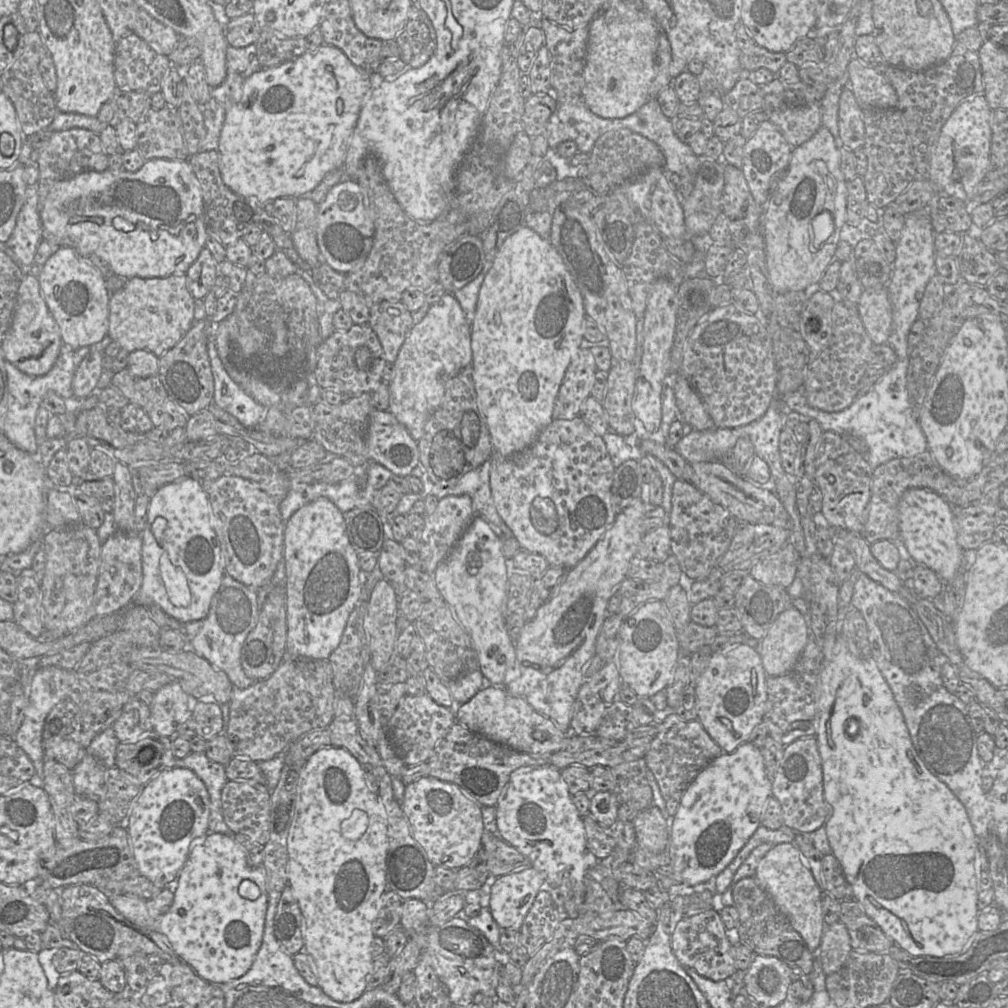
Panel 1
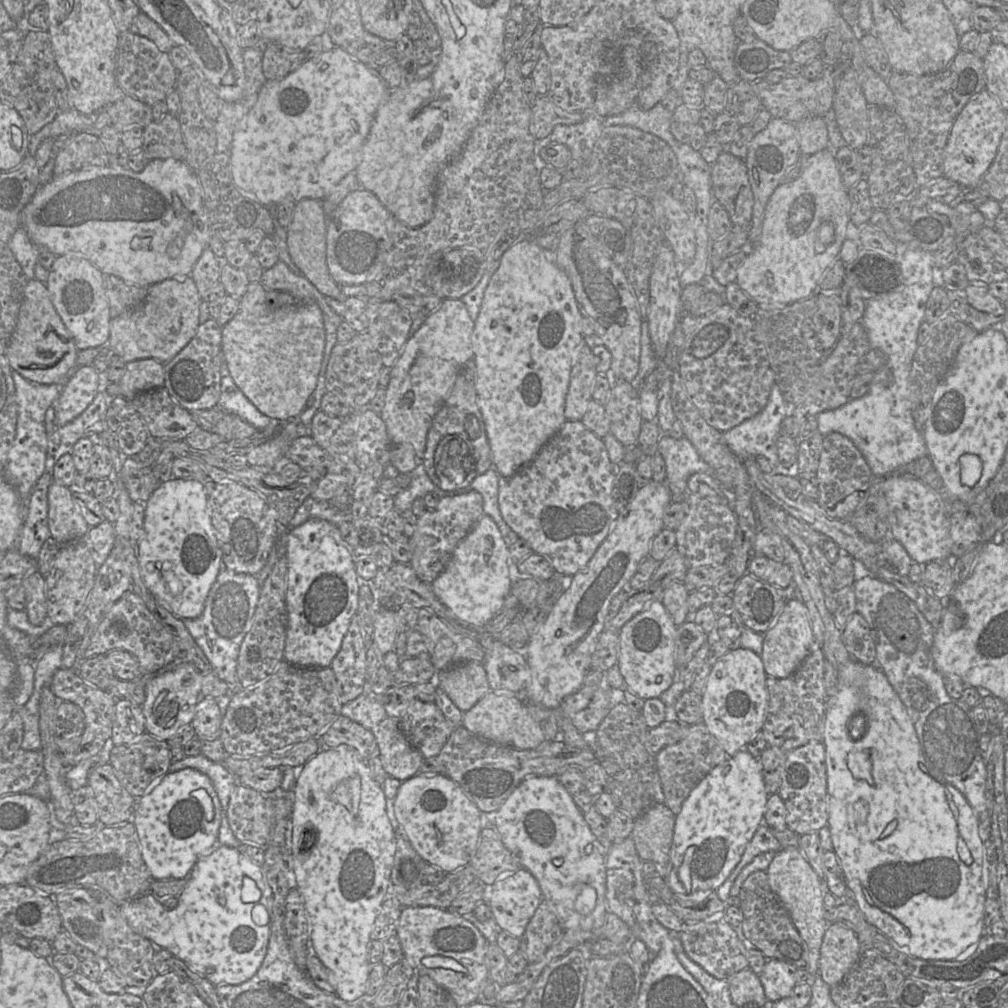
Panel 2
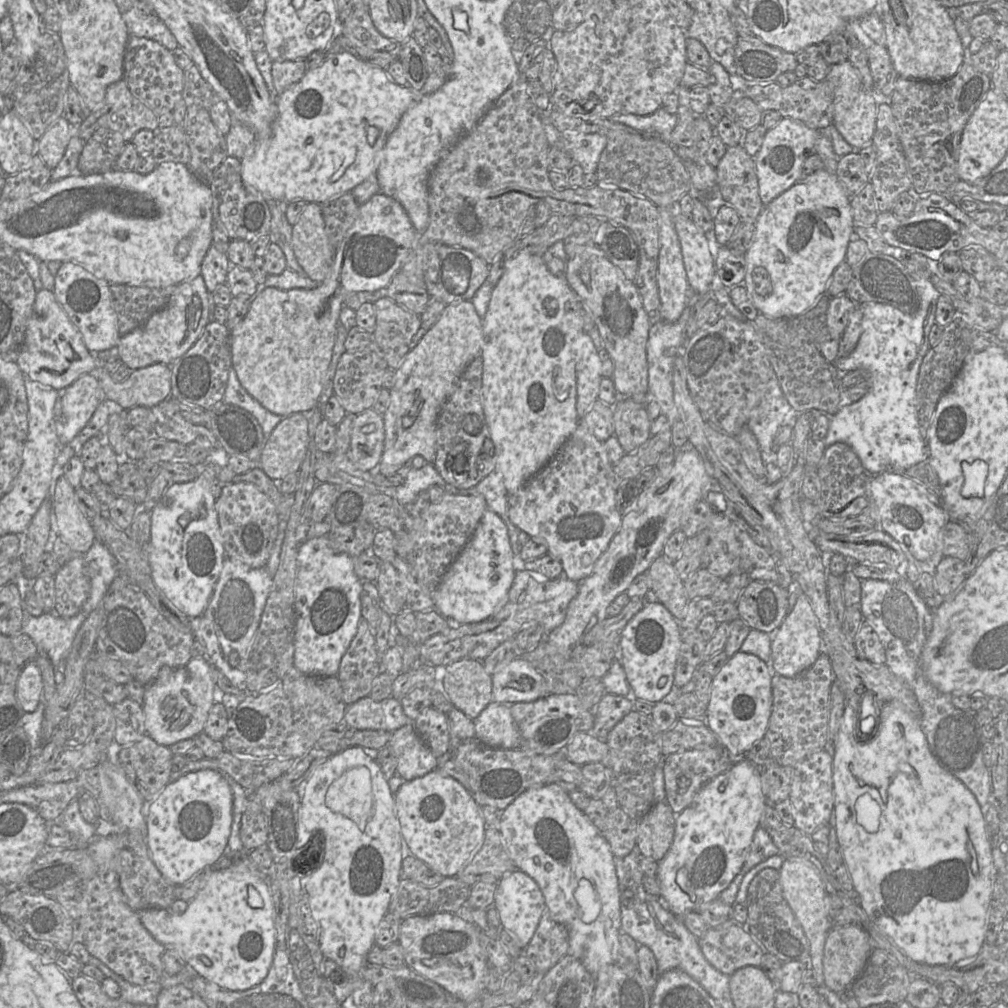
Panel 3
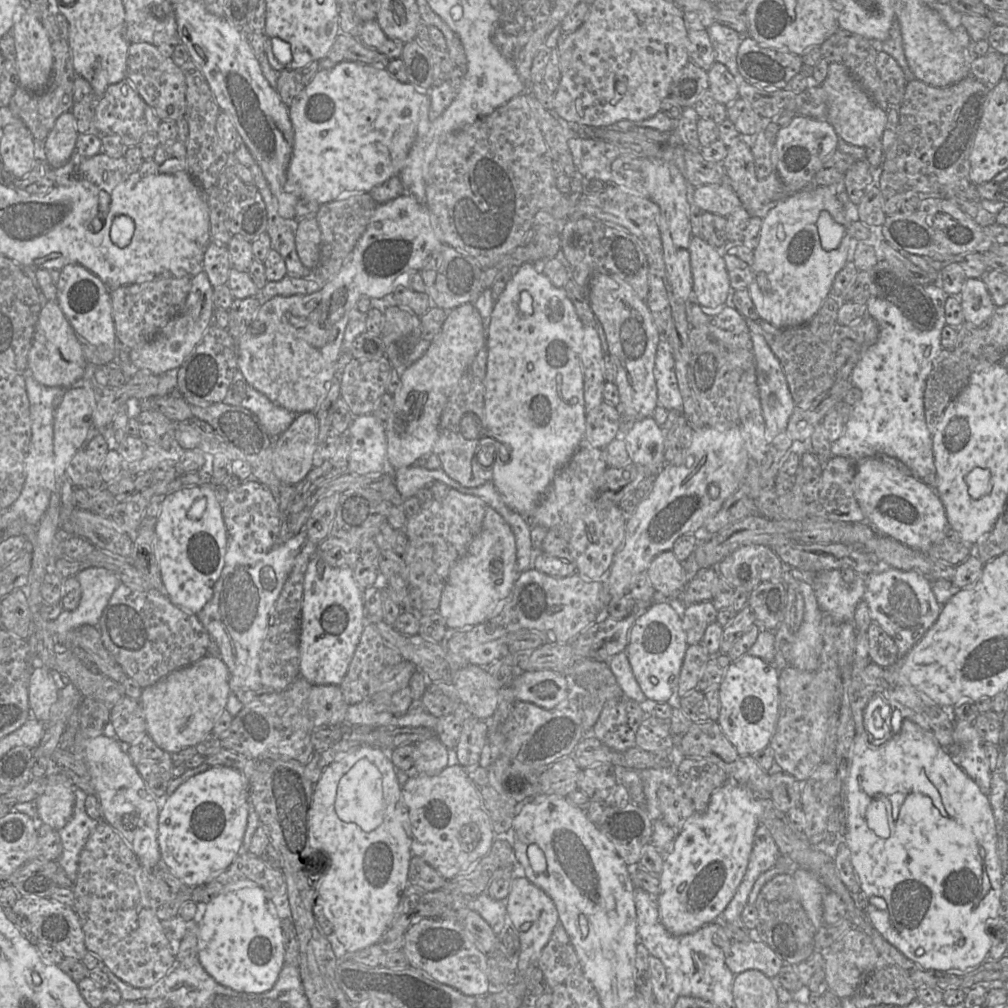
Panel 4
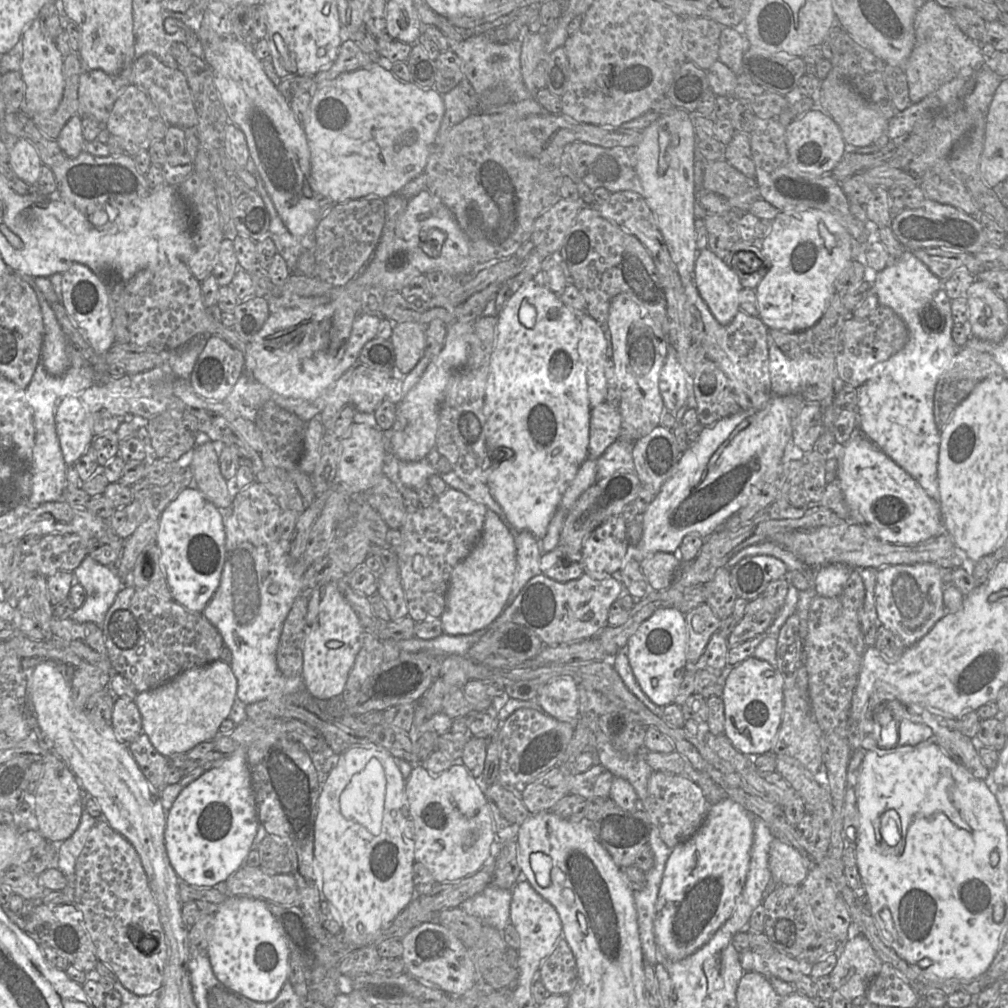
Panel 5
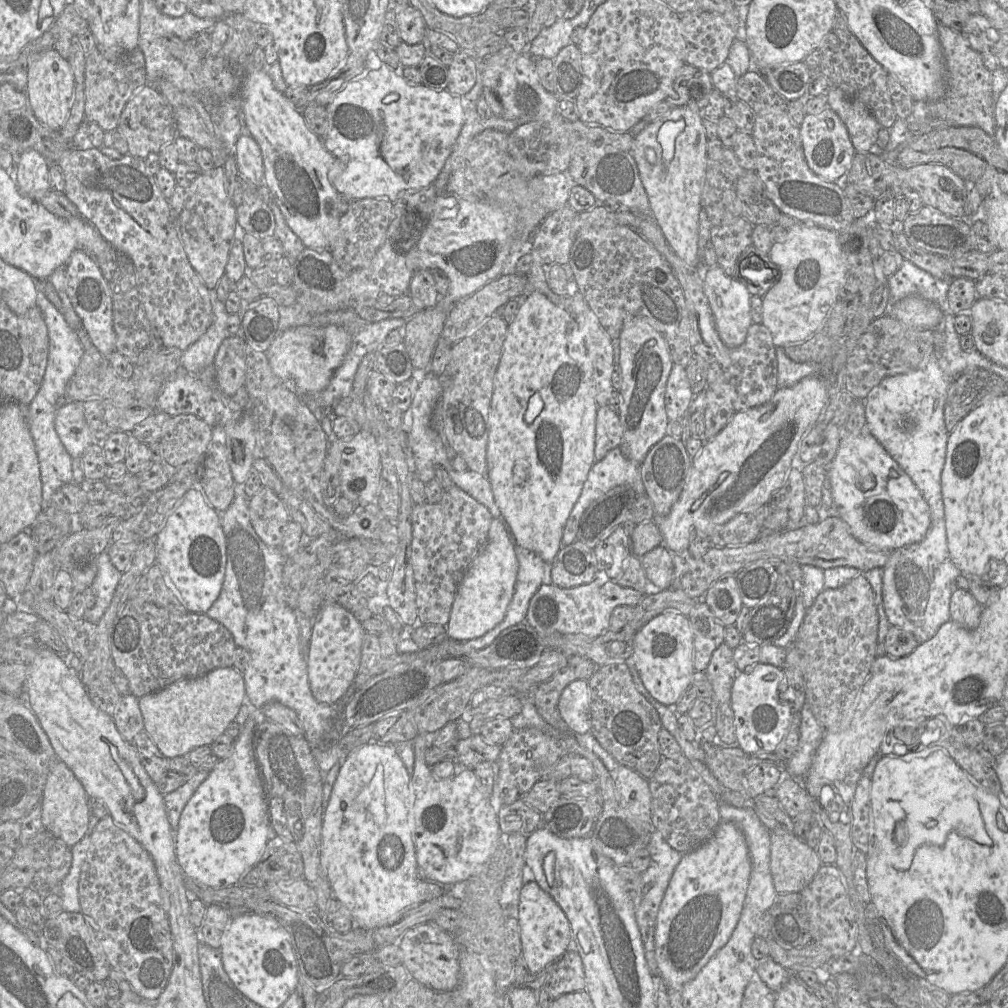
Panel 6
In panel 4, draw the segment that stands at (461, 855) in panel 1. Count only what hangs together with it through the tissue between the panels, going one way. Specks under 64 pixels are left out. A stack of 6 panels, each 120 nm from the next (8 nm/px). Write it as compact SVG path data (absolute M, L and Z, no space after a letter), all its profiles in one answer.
M460 764L446 766L436 774L414 773L402 786L401 793L408 808L411 824L412 854L424 860L442 878L450 880L469 871L479 859L489 852L495 834L473 783Z

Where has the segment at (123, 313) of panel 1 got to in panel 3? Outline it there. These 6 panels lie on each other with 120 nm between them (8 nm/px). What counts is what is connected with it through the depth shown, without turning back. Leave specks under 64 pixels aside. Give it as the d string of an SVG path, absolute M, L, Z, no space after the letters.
M198 275L175 286L168 303L154 313L147 322L120 337L117 355L131 370L161 363L171 366L199 339L208 321L209 292L204 279Z

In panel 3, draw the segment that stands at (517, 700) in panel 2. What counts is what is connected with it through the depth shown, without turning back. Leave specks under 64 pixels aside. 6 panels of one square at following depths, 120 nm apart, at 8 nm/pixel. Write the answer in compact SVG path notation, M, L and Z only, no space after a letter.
M492 701L473 719L475 737L479 741L496 748L521 747L520 733L511 716L509 706Z

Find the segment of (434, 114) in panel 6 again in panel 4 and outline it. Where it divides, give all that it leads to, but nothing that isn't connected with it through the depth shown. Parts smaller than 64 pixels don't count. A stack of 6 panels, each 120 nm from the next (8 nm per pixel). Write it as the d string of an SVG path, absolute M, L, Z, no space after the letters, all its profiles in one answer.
M343 61L331 69L318 70L306 85L302 96L288 107L294 130L294 143L287 169L287 190L293 192L298 198L307 198L324 204L354 194L369 193L374 187L384 183L389 178L398 176L417 135L425 134L429 127L431 102L428 92L429 90L418 90L409 82L401 83L386 68L374 67L360 62Z

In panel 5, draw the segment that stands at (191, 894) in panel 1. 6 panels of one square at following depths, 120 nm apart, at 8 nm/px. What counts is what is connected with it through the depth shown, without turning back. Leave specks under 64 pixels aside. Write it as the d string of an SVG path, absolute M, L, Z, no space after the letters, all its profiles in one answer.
M228 897L214 913L207 954L219 981L257 1002L275 1000L289 978L290 950L283 930L266 901L261 899Z

